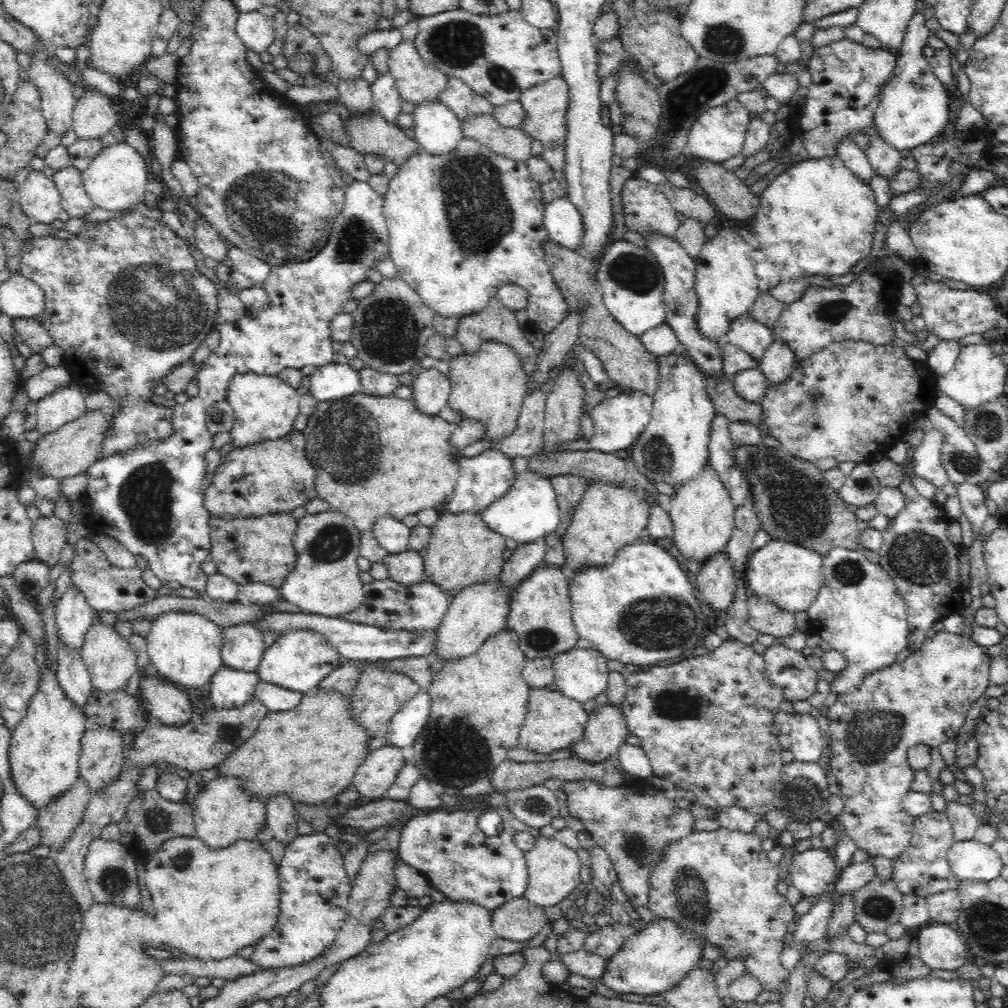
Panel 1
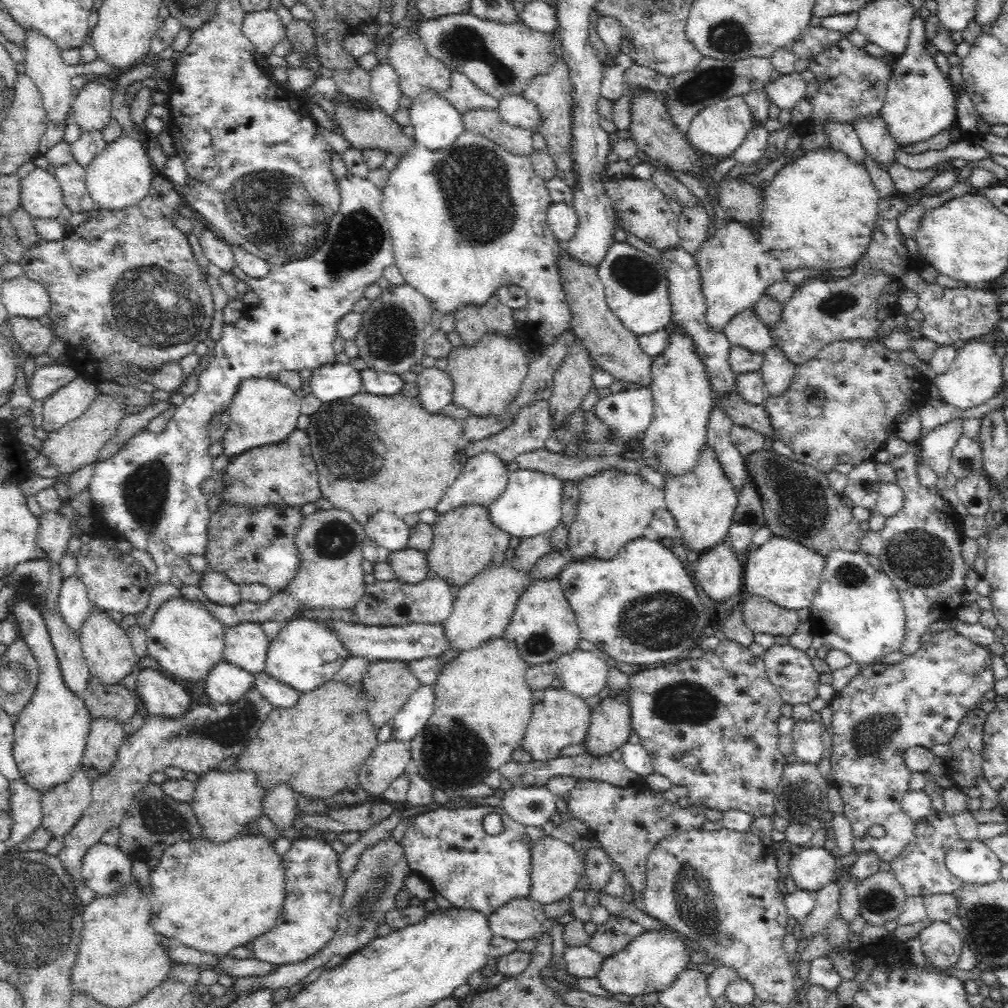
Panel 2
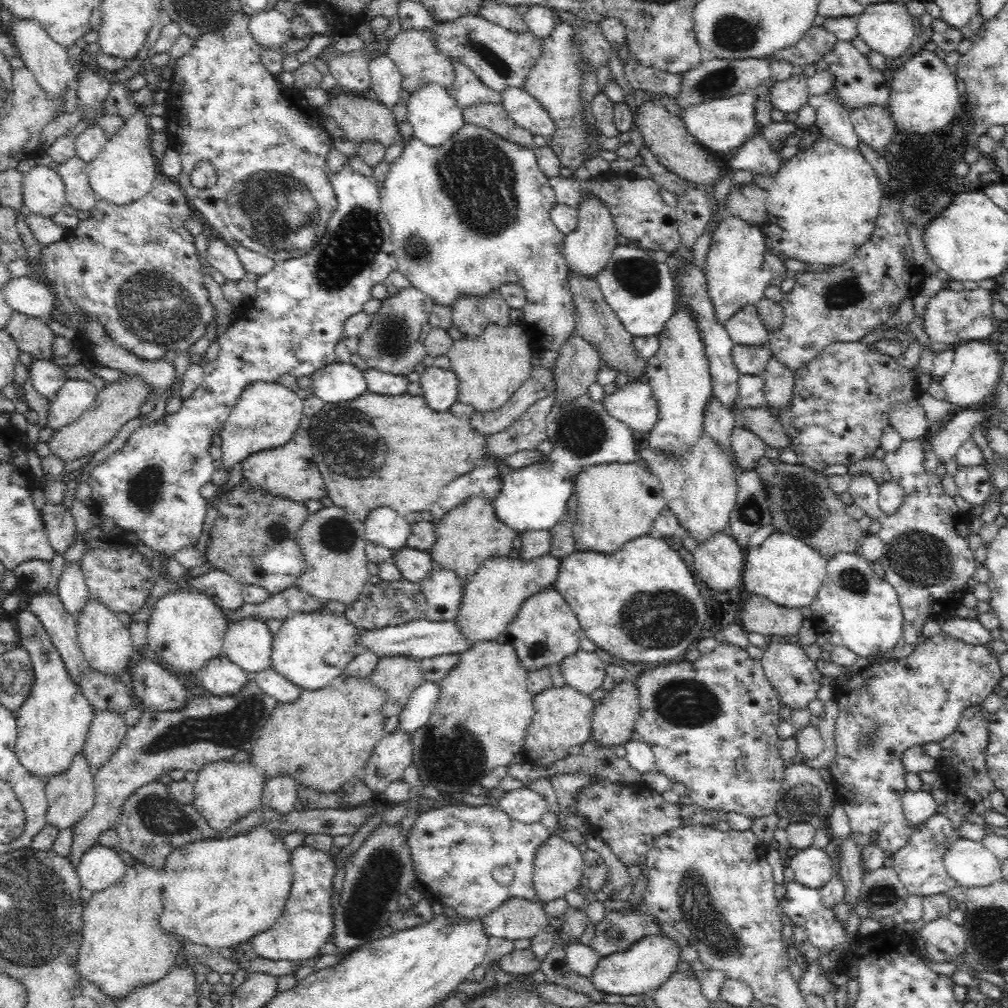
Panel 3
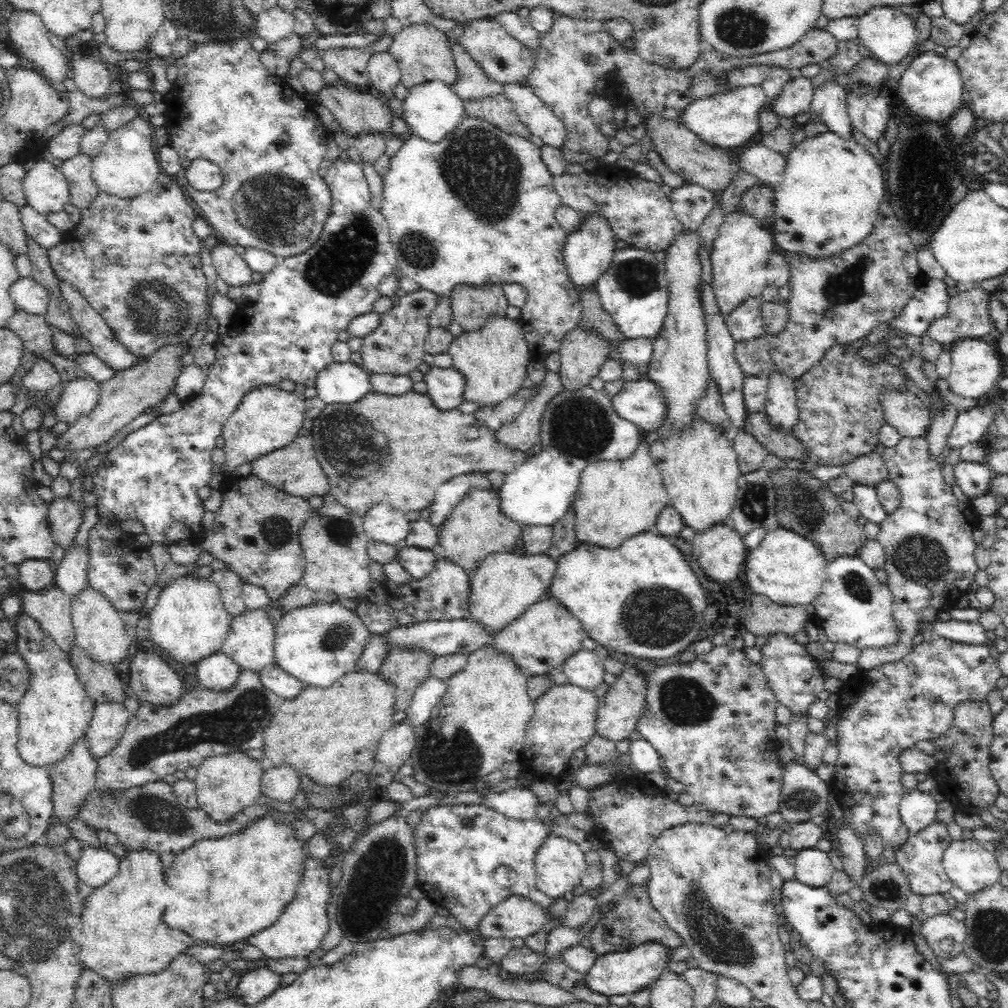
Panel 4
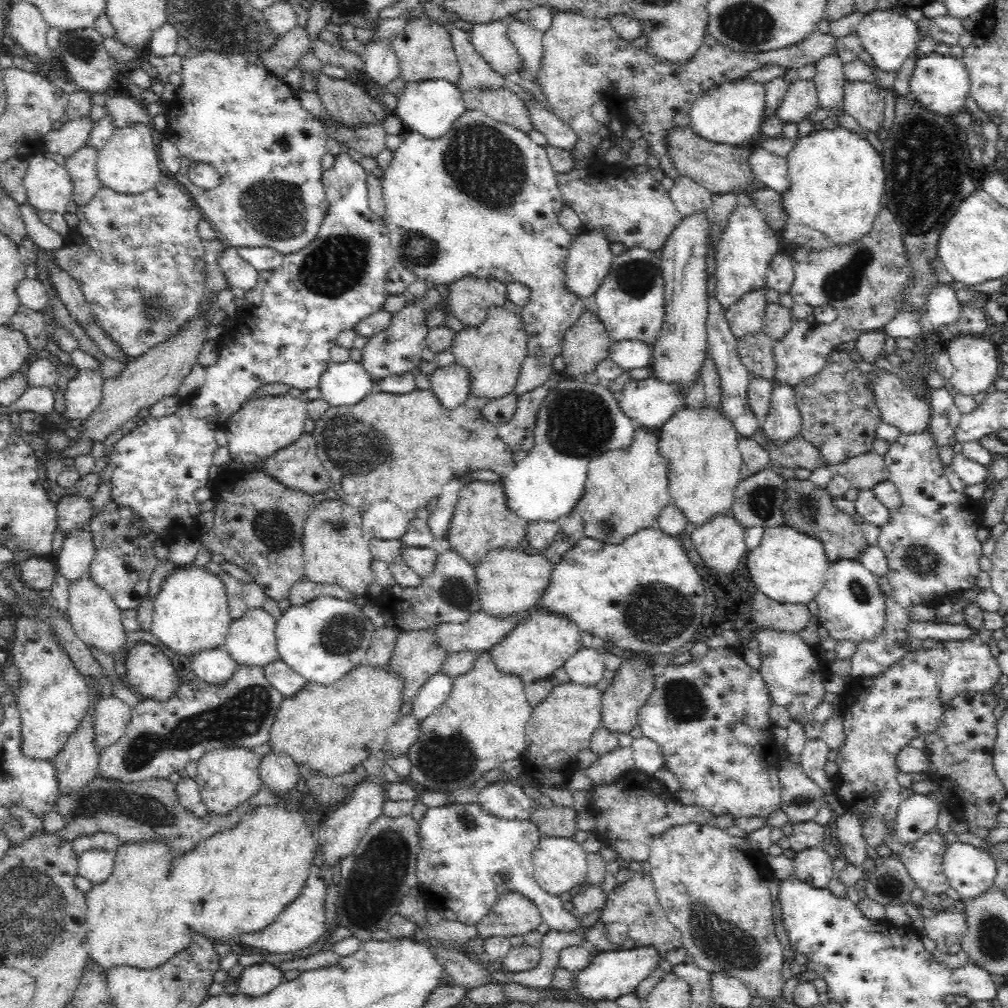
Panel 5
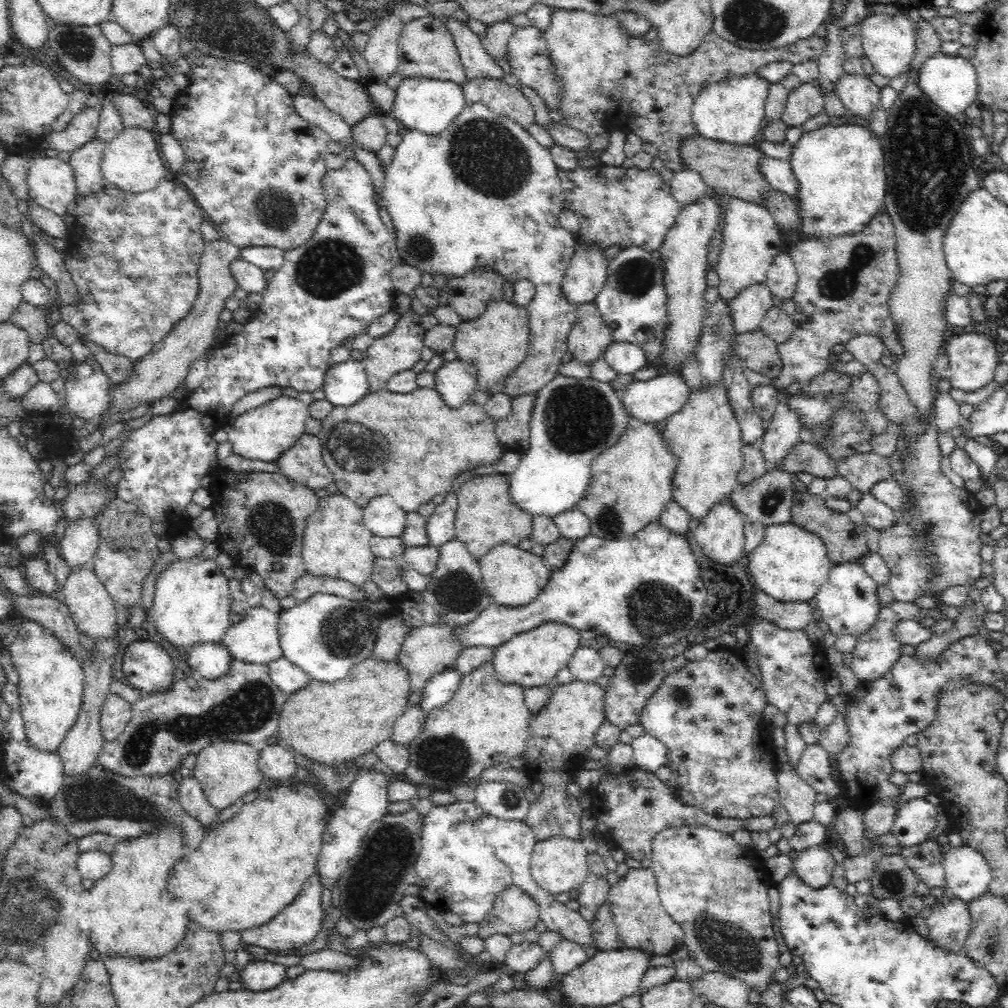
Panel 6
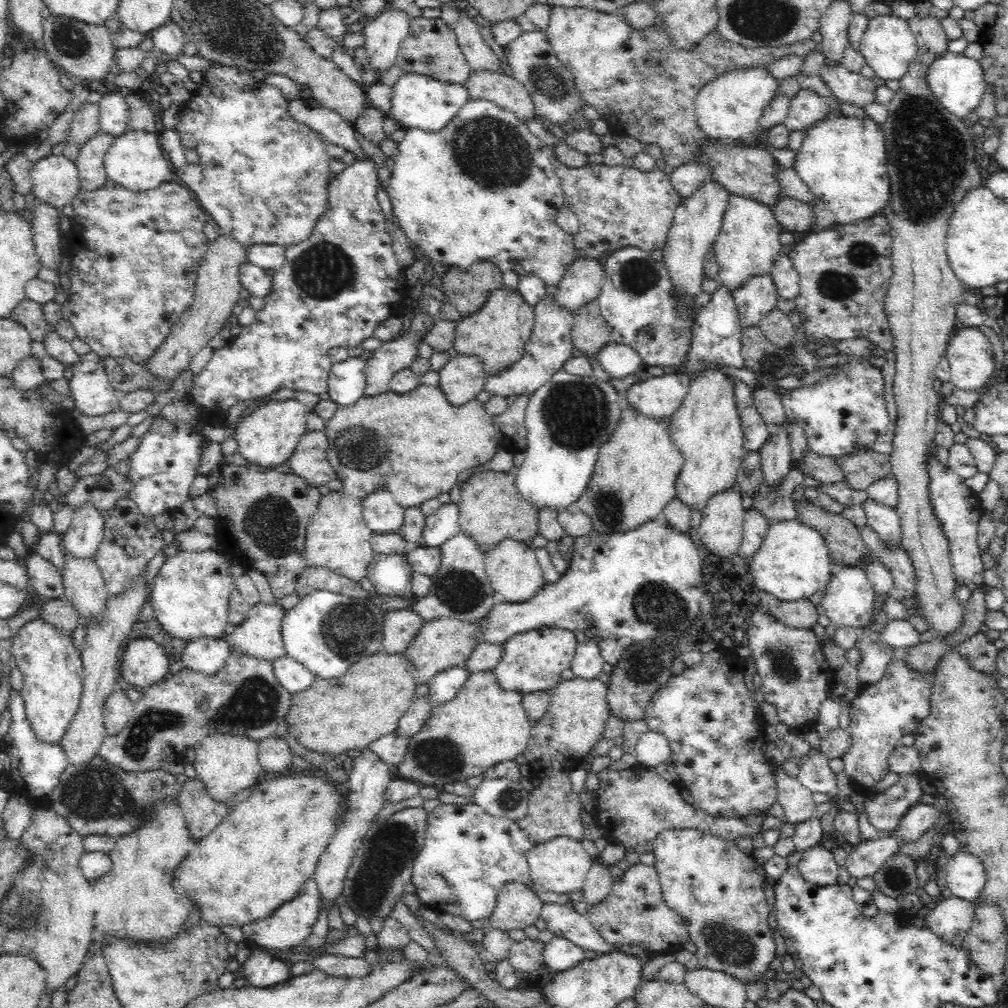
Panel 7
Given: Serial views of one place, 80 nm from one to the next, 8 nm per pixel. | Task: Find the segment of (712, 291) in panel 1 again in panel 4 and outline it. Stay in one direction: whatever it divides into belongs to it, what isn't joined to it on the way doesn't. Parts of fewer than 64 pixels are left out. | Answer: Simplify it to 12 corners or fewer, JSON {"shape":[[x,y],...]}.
{"shape":[[752,213],[726,214],[712,283],[726,316],[767,284],[774,232]]}

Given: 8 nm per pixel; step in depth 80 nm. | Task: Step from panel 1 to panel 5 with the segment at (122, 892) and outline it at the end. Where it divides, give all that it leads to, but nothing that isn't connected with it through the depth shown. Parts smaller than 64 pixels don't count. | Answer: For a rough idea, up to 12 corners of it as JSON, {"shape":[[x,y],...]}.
{"shape":[[88,850],[77,871],[93,884],[112,874],[115,850]]}

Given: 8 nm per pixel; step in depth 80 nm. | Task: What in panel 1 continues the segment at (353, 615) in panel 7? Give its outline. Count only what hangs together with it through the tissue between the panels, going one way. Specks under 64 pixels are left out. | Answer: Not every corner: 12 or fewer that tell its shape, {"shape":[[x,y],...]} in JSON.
{"shape":[[314,629],[268,646],[258,678],[303,694],[345,660]]}

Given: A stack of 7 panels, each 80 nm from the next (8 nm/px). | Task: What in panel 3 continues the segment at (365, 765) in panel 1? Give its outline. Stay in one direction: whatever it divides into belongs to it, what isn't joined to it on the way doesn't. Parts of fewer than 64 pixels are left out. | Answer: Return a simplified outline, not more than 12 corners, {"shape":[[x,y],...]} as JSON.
{"shape":[[382,736],[359,779],[375,793],[411,764],[411,736]]}

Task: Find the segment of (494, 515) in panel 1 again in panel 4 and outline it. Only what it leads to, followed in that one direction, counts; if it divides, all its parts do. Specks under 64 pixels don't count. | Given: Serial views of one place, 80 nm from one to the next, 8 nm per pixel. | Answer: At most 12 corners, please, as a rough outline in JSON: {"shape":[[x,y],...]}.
{"shape":[[562,387],[540,450],[498,488],[504,515],[552,526],[589,462],[626,460],[640,434],[605,392]]}

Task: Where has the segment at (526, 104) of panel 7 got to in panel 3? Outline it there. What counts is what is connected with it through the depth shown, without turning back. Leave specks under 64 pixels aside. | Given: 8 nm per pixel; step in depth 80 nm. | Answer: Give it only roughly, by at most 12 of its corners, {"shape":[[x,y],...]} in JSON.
{"shape":[[502,100],[465,106],[464,121],[534,148],[534,135],[516,124]]}

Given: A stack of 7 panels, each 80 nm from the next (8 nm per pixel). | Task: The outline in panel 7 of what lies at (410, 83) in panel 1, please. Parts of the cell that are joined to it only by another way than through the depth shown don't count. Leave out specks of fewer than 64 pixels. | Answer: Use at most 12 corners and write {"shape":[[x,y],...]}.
{"shape":[[440,17],[411,19],[402,72],[466,84],[473,73]]}

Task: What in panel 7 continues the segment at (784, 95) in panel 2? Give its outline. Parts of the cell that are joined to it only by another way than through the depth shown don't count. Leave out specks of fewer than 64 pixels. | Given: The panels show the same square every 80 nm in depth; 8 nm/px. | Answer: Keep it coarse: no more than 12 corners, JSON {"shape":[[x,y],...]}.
{"shape":[[800,89],[783,125],[806,132],[829,112],[829,99]]}

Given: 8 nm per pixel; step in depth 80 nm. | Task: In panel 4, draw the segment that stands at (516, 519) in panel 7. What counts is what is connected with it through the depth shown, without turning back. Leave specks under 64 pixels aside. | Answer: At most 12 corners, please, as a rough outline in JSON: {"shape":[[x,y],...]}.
{"shape":[[470,488],[439,531],[442,557],[469,575],[512,552],[523,526],[498,490]]}

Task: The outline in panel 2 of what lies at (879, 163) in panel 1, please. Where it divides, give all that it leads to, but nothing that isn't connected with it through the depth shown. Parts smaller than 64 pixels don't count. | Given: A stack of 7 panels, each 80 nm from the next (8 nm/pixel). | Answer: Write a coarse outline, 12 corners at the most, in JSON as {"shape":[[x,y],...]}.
{"shape":[[880,112],[853,126],[866,153],[884,167],[900,146]]}

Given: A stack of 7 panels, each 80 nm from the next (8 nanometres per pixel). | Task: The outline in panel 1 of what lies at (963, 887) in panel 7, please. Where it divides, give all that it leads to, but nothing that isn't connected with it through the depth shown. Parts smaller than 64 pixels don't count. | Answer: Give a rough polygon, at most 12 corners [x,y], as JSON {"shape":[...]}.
{"shape":[[977,840],[948,849],[951,871],[961,881],[1000,877],[1001,856]]}

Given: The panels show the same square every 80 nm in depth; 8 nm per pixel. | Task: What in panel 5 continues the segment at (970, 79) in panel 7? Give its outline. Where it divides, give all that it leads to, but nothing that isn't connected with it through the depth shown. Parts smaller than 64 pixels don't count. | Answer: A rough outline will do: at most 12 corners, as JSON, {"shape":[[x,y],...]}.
{"shape":[[934,52],[916,63],[910,93],[941,116],[964,112],[970,72]]}

